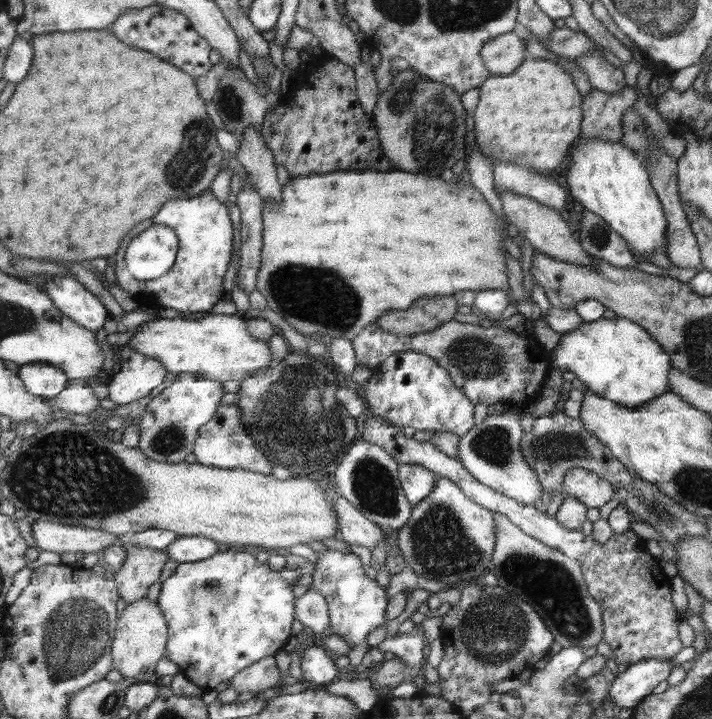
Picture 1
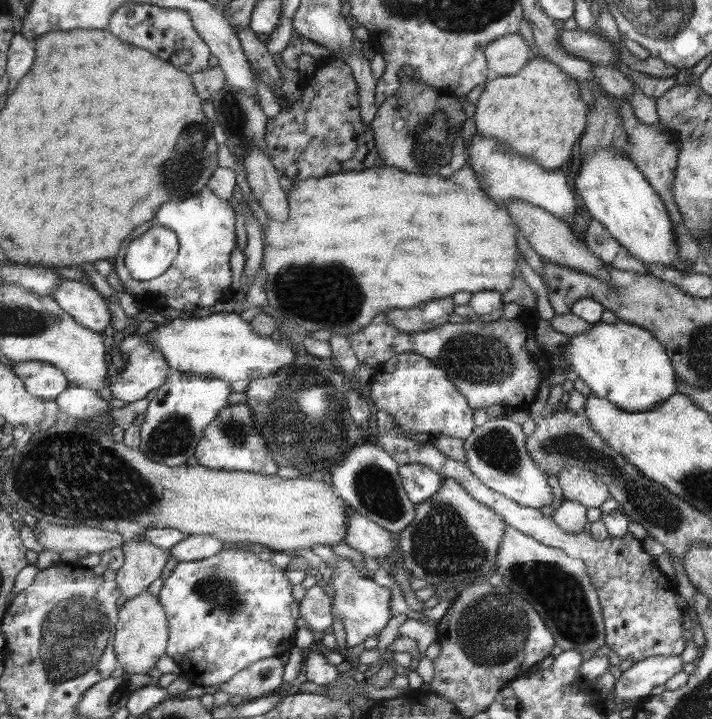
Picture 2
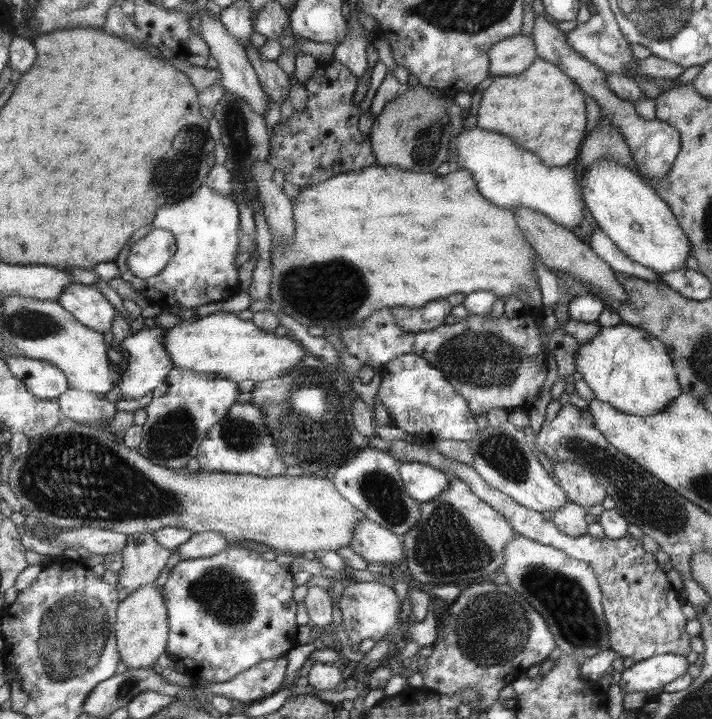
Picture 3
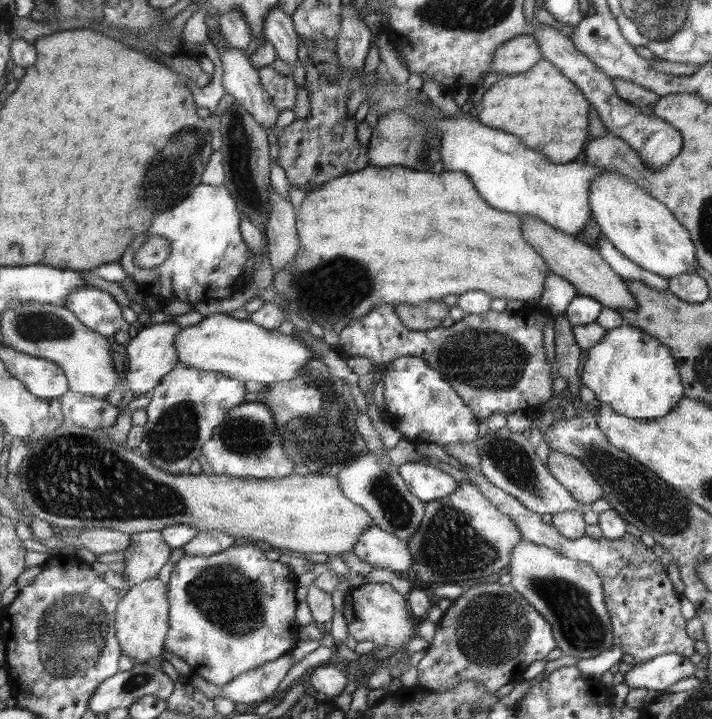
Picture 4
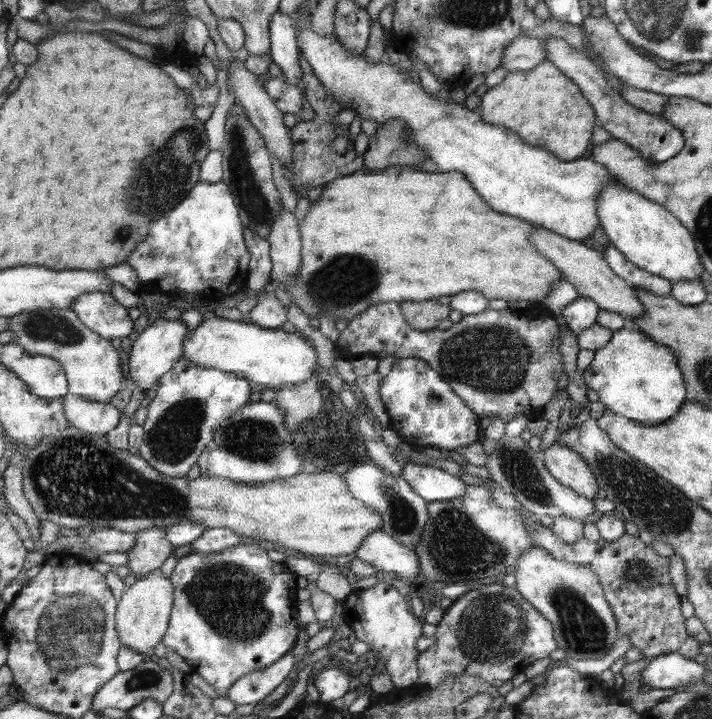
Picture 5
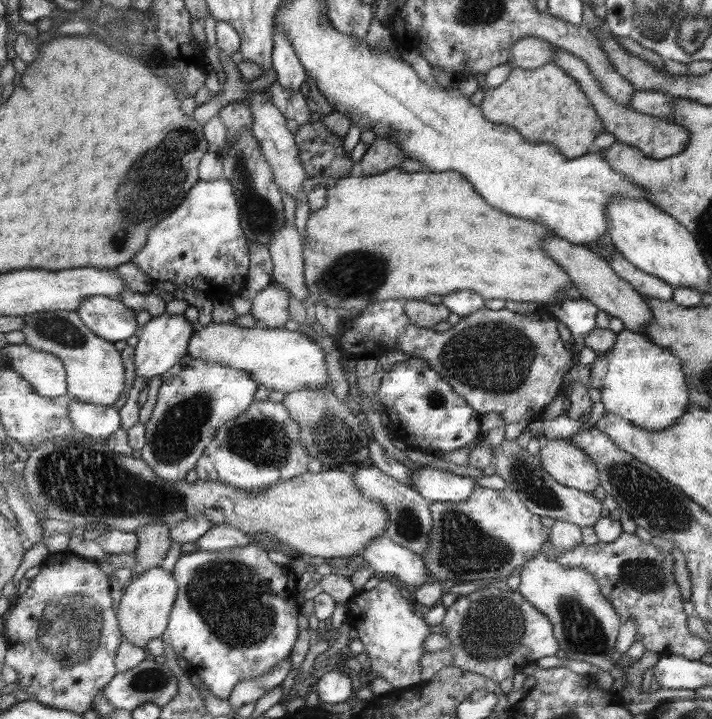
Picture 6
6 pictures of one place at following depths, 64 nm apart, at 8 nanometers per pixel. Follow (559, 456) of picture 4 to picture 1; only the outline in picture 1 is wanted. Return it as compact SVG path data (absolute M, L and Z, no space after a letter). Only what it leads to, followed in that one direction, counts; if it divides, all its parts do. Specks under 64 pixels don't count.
M571 468L562 479L562 493L579 500L586 508L599 508L615 497L614 487L589 470Z

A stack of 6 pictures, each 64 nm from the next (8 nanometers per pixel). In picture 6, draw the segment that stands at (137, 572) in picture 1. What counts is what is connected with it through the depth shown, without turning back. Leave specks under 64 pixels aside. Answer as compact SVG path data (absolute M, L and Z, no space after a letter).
M151 523L139 527L134 532L138 537L138 546L133 552L135 568L143 572L160 566L170 544L170 529L165 523Z

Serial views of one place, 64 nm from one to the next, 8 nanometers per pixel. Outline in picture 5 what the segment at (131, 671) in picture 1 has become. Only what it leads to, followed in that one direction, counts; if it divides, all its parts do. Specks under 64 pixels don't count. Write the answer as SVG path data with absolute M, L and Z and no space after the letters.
M159 569L147 573L143 579L137 579L124 588L119 599L118 612L115 614L115 627L119 641L123 646L149 658L153 646L161 640L169 628L169 618L174 602L174 586L167 577L163 577Z

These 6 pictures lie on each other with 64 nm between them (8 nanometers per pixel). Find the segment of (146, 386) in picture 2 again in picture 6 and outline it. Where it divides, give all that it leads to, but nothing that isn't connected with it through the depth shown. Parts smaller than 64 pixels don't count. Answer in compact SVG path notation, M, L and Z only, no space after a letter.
M163 312L151 318L141 328L141 336L133 347L134 376L143 377L148 382L152 376L166 373L186 356L187 344L194 332L195 328L191 327L183 314L167 315Z

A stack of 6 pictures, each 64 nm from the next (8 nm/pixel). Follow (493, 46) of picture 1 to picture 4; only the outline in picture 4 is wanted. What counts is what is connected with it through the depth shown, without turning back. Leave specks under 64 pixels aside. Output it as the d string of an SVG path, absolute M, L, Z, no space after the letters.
M519 35L495 48L489 71L502 76L523 73L540 59L541 54L535 38L531 35Z

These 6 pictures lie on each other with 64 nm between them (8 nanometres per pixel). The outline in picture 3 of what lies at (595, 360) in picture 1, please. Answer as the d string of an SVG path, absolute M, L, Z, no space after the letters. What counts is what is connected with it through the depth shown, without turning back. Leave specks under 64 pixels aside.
M624 323L613 327L601 327L600 332L587 343L577 346L575 352L575 371L581 374L583 382L592 390L595 400L610 403L615 410L631 416L651 416L661 412L667 402L671 402L682 393L677 371L666 345L658 342L647 331Z

